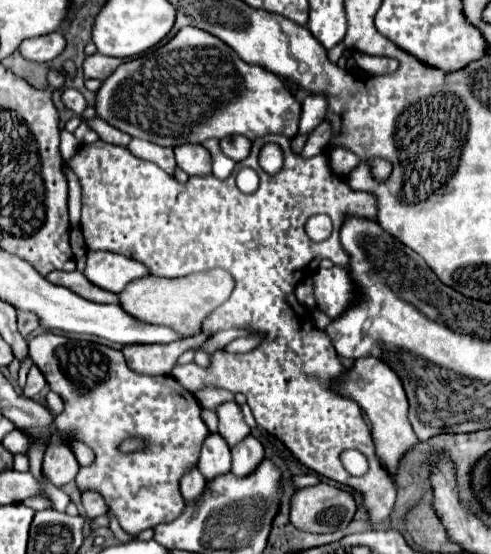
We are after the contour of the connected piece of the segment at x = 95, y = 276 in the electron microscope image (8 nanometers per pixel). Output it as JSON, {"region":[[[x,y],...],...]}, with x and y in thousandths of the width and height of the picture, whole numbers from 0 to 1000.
{"region":[[[179,455],[179,477],[171,487],[171,498],[187,513],[236,531],[248,527],[265,505],[297,495],[301,487],[293,477],[228,455]]]}

